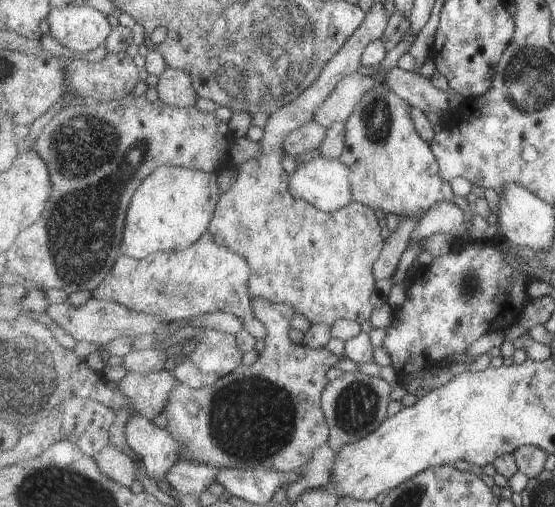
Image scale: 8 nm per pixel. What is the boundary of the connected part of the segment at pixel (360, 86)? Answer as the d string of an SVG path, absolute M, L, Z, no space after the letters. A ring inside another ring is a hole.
M354 72L342 80L335 92L320 106L315 120L328 129L335 123L346 123L363 100L363 97L379 81L369 75Z

